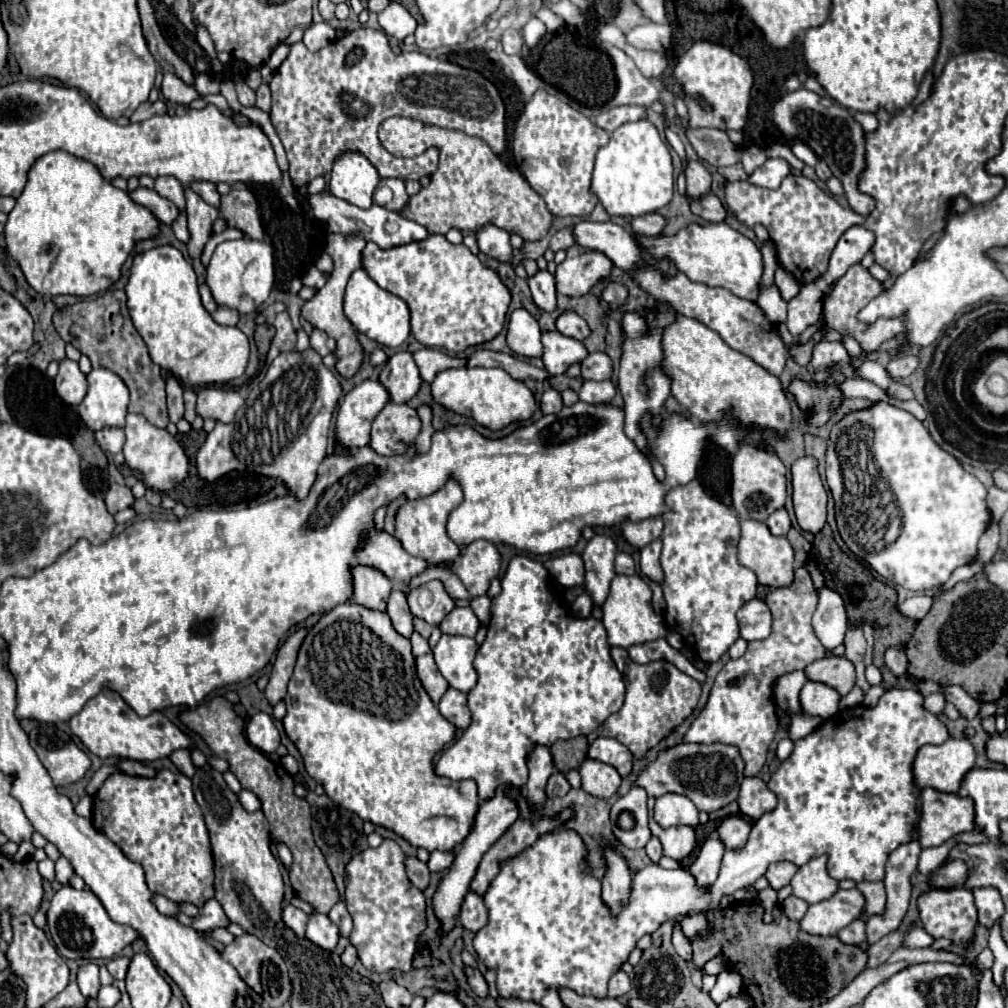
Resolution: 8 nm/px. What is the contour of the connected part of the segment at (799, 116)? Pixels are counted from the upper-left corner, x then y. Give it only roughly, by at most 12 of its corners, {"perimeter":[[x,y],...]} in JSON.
{"perimeter":[[804,87],[776,101],[774,123],[804,141],[842,181],[850,209],[858,191],[864,129],[850,111]]}

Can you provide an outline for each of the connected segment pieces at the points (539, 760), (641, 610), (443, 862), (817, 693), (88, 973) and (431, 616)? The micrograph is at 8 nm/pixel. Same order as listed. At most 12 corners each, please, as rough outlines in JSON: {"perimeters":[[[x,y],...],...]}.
{"perimeters":[[[536,745],[528,755],[526,797],[544,801],[546,781],[554,773],[548,747]],[[616,575],[602,605],[612,647],[668,635],[640,575]],[[432,851],[430,871],[446,871],[454,851]],[[808,681],[800,691],[802,711],[830,719],[840,695]],[[98,965],[78,967],[78,987],[86,999],[96,999],[100,989]],[[440,581],[408,589],[414,617],[438,625],[454,609]]]}

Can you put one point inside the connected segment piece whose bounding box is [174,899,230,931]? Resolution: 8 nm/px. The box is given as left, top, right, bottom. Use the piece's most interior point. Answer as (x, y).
(211, 916)

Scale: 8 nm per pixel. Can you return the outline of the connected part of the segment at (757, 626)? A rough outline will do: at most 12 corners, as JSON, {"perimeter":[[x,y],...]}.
{"perimeter":[[762,599],[736,613],[746,641],[770,635],[772,615]]}

